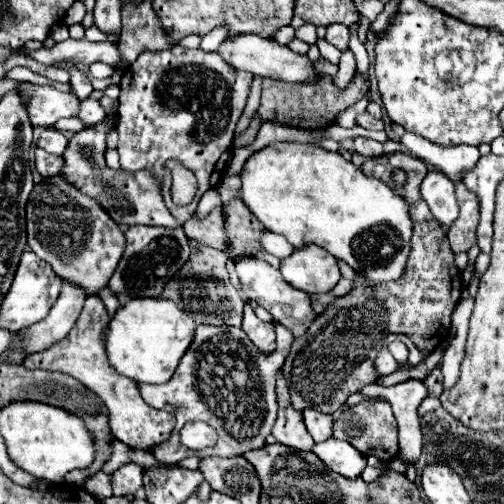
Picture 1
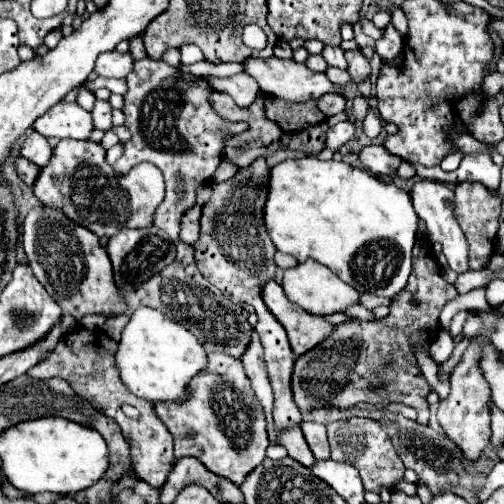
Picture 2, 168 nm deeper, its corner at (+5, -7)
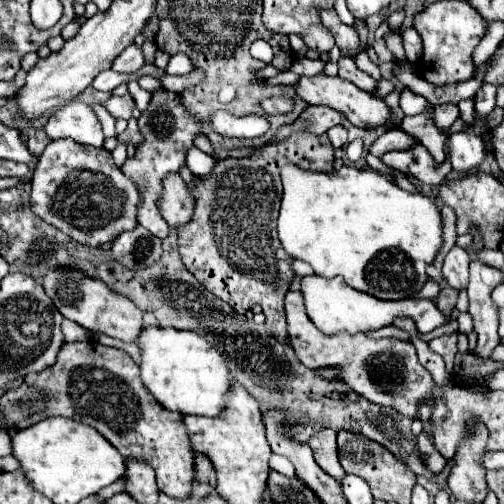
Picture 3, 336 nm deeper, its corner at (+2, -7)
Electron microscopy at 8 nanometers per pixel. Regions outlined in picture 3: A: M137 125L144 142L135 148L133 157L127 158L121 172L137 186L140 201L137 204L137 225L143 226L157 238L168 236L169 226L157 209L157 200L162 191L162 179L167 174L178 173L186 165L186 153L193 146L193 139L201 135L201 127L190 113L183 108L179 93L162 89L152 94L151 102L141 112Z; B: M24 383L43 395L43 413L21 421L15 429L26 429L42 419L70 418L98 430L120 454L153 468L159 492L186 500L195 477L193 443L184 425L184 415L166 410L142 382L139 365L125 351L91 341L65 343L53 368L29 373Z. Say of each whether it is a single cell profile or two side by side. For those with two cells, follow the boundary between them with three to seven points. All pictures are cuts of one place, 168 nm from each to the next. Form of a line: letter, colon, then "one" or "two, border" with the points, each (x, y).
A: one
B: one

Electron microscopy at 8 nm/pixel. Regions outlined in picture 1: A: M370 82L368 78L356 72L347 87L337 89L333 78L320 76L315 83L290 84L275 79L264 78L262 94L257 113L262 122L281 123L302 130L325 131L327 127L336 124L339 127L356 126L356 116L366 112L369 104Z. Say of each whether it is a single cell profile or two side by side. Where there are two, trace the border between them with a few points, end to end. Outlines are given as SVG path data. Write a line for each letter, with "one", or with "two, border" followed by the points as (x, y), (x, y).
A: two, border (367, 96), (364, 95), (354, 104), (341, 111), (333, 120), (334, 123)

